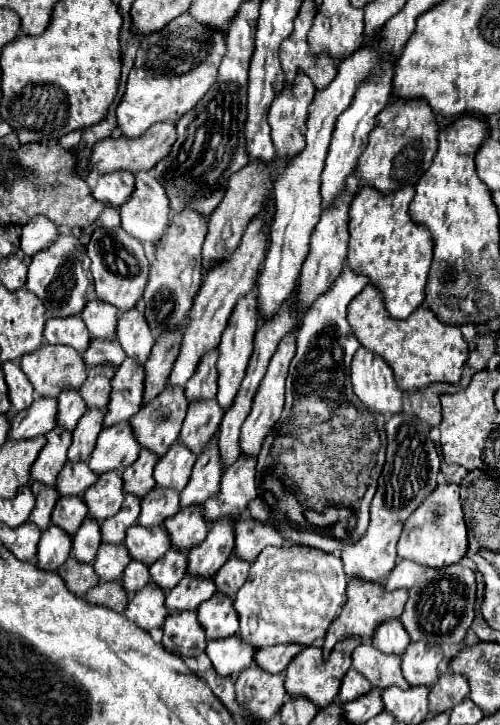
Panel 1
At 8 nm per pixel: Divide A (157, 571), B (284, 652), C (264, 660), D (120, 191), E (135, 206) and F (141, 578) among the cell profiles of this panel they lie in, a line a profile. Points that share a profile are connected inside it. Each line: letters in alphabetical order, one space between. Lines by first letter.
A
B C
D
E
F

